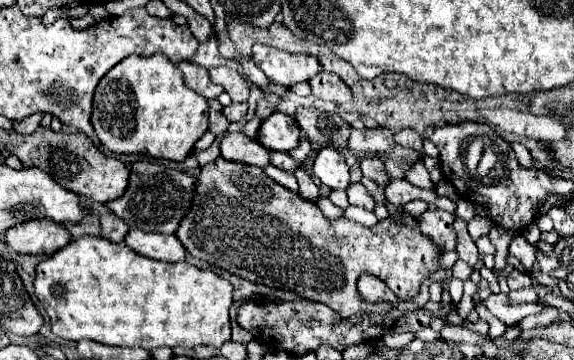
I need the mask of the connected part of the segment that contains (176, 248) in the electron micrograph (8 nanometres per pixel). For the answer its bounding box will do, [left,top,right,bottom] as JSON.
[124,228,184,262]

